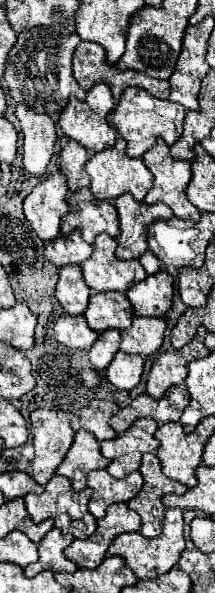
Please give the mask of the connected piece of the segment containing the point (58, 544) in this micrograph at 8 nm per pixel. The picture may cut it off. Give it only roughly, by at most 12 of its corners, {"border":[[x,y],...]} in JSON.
{"border":[[52,528],[38,544],[38,562],[24,568],[38,572],[74,572],[78,566],[64,556],[74,540]]}

